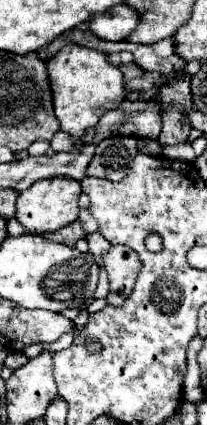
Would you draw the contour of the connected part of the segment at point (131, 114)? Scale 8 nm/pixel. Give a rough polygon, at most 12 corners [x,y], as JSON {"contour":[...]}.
{"contour":[[124,101],[96,127],[96,143],[110,133],[156,139],[156,103]]}

